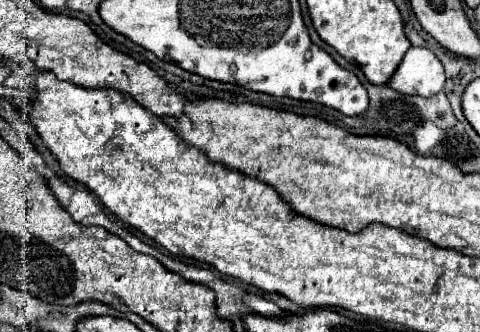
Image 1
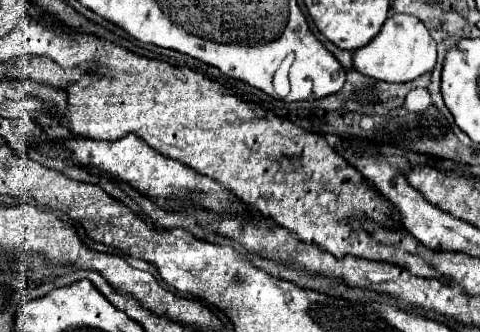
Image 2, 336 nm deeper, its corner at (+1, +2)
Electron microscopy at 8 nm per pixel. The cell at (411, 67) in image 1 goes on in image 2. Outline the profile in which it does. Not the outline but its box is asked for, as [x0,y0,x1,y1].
[353,12,437,82]

